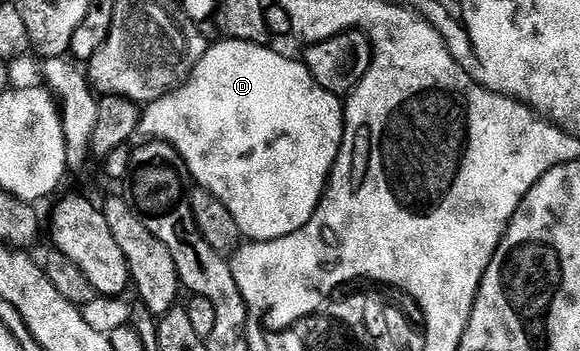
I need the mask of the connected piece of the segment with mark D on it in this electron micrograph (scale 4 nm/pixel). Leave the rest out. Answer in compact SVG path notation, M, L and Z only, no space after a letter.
M218 39L215 42L207 53L205 50L199 56L190 76L178 88L173 89L171 93L166 93L160 99L149 102L142 109L138 133L141 136L144 135L143 138L146 141L163 141L171 145L184 159L187 174L201 188L212 191L212 195L216 195L216 199L220 199L220 203L224 203L224 207L232 211L232 219L236 219L236 227L240 227L243 238L250 241L271 241L280 239L284 235L292 235L292 231L304 227L304 223L312 219L316 207L322 202L322 195L326 191L326 182L330 180L330 173L334 170L334 164L342 146L342 136L346 130L346 110L343 98L338 97L335 93L324 91L324 87L320 87L316 79L312 79L308 67L301 60L293 61L292 58L270 49L269 44L257 45L251 41L229 39Z

